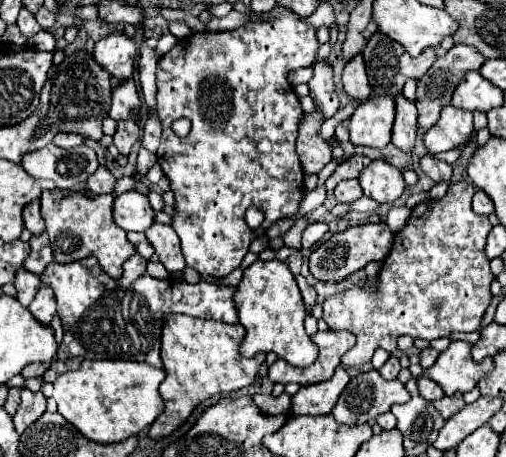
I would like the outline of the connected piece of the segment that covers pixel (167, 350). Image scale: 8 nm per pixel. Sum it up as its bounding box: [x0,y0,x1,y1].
[149,317,265,441]

